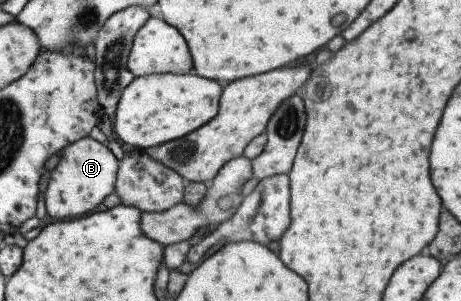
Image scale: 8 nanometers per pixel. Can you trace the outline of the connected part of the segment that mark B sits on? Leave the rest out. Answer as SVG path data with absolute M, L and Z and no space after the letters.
M90 135L67 144L60 151L56 166L49 170L49 180L44 192L45 212L54 220L72 220L92 212L113 192L118 160L108 148Z

